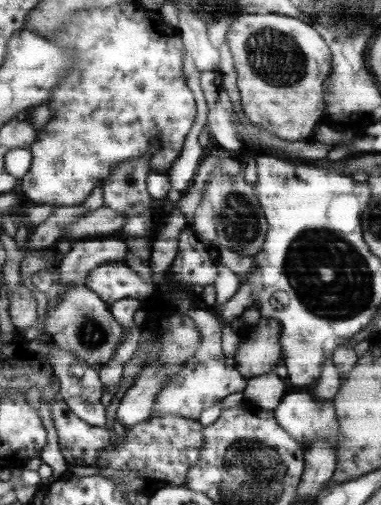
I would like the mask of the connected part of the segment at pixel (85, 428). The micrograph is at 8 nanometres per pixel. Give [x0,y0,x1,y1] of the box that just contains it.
[50,393,111,467]

